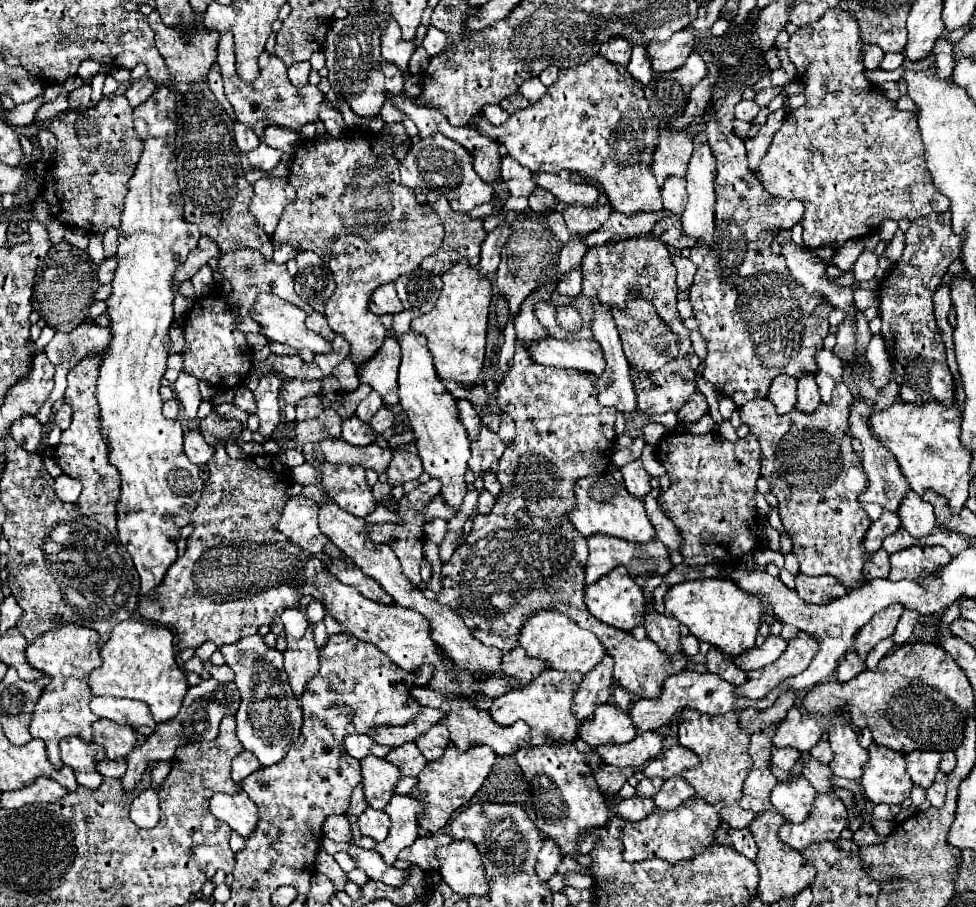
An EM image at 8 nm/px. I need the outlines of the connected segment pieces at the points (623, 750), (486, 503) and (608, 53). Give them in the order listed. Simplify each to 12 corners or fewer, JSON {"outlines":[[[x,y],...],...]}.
{"outlines":[[[641,733],[625,745],[601,745],[607,765],[643,767],[663,739]],[[487,489],[479,495],[477,513],[491,513],[495,497]],[[611,37],[599,53],[613,63],[627,65],[631,43]]]}

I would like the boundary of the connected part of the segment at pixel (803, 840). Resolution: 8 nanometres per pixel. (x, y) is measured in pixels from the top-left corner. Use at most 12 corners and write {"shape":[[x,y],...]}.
{"shape":[[817,795],[803,823],[785,823],[779,839],[797,851],[839,839],[847,827],[843,801]]}

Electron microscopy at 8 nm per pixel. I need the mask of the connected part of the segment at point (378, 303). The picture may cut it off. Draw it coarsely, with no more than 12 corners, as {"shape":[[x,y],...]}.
{"shape":[[395,285],[373,291],[369,309],[375,315],[395,315],[403,309]]}

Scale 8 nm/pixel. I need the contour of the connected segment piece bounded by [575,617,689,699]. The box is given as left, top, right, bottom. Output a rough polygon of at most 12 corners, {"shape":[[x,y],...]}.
{"shape":[[575,619],[615,659],[615,681],[655,699],[667,677],[687,669],[687,655],[667,655],[651,639]]}

